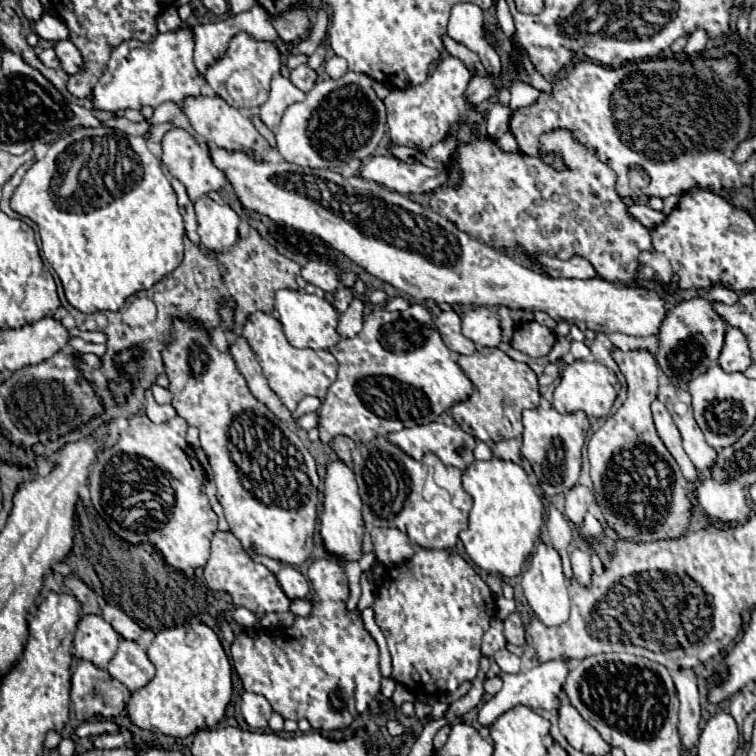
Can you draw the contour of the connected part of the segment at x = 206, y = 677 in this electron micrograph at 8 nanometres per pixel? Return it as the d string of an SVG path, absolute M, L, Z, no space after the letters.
M195 622L179 628L165 628L155 636L153 644L147 648L147 656L155 664L157 674L147 686L133 692L131 700L127 702L127 714L135 726L155 734L187 738L189 734L195 734L201 728L215 728L221 722L221 718L225 716L225 708L232 697L233 668L223 652L217 634L209 626Z

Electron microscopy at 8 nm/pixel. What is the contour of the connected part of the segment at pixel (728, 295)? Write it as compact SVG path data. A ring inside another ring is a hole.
M715 286L715 288L709 290L709 298L715 300L715 302L733 306L733 304L739 300L739 294L733 292L733 290L729 290L729 288L725 288L725 286Z

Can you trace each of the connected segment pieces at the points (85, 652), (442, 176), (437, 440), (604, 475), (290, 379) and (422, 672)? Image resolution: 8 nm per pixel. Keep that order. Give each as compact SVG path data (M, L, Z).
M87 614L77 626L73 640L75 656L93 662L97 668L107 668L109 660L115 656L119 644L119 634L101 616Z
M373 156L361 170L365 180L383 184L399 194L425 194L447 184L447 168L399 162L393 156Z
M431 422L425 426L389 432L387 440L401 448L413 460L421 460L425 454L433 452L445 466L465 470L473 462L475 438L461 428L451 428L443 422Z
M613 348L611 356L627 380L627 400L611 418L607 418L587 444L597 502L603 508L605 522L621 538L635 542L677 538L689 526L691 500L681 484L681 470L657 436L651 418L649 406L657 398L661 368L657 358L647 350L623 352Z
M255 312L247 318L243 326L243 336L247 336L247 342L251 344L251 348L255 348L255 356L263 368L263 376L269 380L271 390L289 410L295 410L305 396L315 396L323 400L337 372L337 360L331 352L291 346L283 334L281 322L265 312Z
M417 550L415 556L407 562L407 564L401 564L401 566L395 566L395 568L389 568L383 576L385 580L381 582L381 586L377 588L377 596L375 596L375 602L371 604L373 612L375 612L375 622L377 626L381 628L381 632L385 634L387 638L387 646L389 646L389 652L391 652L391 662L393 662L393 680L401 682L409 692L415 690L415 672L417 672L417 682L419 682L419 690L421 694L427 694L427 692L455 692L463 682L473 682L477 678L477 672L479 672L479 658L481 658L481 638L485 634L485 630L489 628L489 622L495 614L495 598L489 590L489 586L481 580L481 576L473 570L471 564L467 564L457 552L447 552L447 550Z

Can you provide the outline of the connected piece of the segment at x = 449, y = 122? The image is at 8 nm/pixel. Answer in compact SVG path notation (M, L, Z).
M447 56L437 64L425 84L405 90L391 90L391 94L383 102L387 106L387 128L393 144L427 150L443 138L451 136L453 124L479 126L483 116L477 112L477 106L471 104L465 96L471 78L471 72L459 58Z

